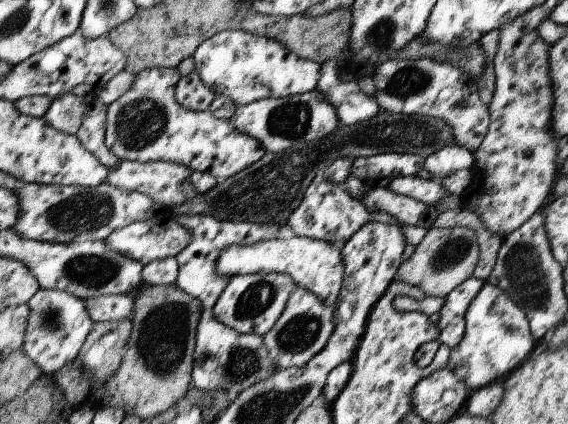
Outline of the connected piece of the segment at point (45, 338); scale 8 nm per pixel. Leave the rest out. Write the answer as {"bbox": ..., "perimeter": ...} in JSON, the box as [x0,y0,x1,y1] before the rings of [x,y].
{"bbox":[22,287,94,376],"perimeter":[[[40,287],[27,305],[30,307],[30,314],[22,346],[30,359],[49,376],[64,368],[66,363],[75,361],[94,321],[88,316],[81,298],[55,288]]]}

